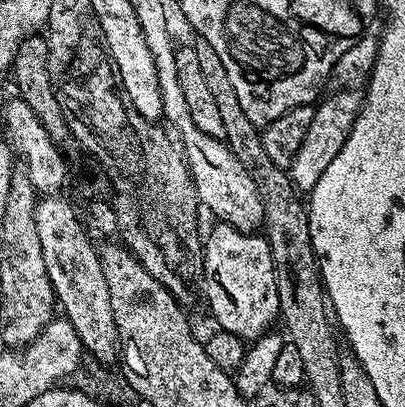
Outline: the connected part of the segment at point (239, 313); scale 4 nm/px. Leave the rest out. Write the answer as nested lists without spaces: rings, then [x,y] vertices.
[[[221,222],[213,225],[210,237],[207,235],[202,249],[201,279],[206,280],[206,304],[214,315],[215,325],[225,332],[231,332],[245,342],[253,342],[275,327],[279,319],[278,275],[272,262],[272,250],[265,235],[253,231],[242,232],[230,224]]]

